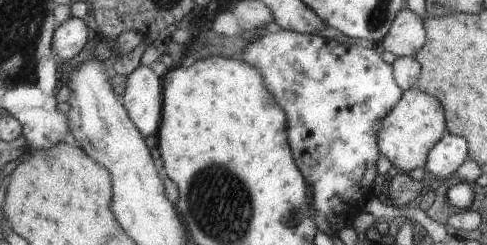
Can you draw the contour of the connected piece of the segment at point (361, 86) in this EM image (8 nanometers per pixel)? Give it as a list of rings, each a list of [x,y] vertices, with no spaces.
[[[290,30],[266,33],[248,45],[244,62],[261,71],[267,90],[287,113],[289,141],[293,157],[310,184],[311,204],[326,216],[351,213],[370,193],[370,185],[360,185],[366,169],[380,157],[378,133],[382,120],[401,101],[402,88],[392,77],[392,67],[376,51],[351,46],[318,34]]]

